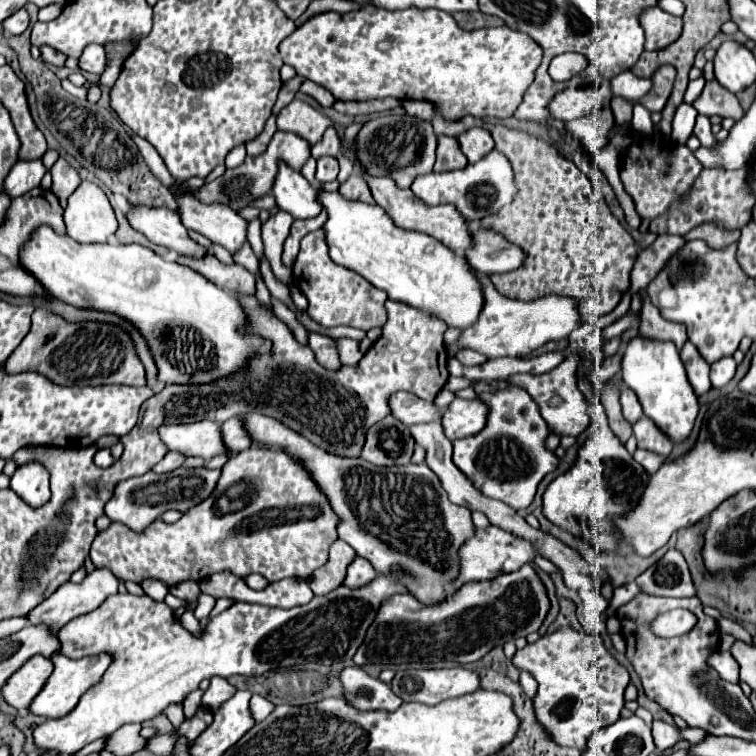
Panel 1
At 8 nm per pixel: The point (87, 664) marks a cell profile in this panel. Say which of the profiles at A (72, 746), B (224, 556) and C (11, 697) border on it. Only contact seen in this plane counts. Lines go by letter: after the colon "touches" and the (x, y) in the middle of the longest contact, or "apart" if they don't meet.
A: touches (90, 687)
B: apart
C: touches (43, 683)

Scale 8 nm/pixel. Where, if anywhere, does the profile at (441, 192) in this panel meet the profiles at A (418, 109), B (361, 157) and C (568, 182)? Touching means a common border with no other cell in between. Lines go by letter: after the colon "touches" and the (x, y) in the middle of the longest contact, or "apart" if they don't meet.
A: apart
B: touches (419, 174)
C: touches (513, 181)

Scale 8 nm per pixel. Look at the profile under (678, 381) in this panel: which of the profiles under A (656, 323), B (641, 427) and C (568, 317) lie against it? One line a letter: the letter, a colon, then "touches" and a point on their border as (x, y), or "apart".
A: touches (661, 340)
B: touches (659, 428)
C: apart

